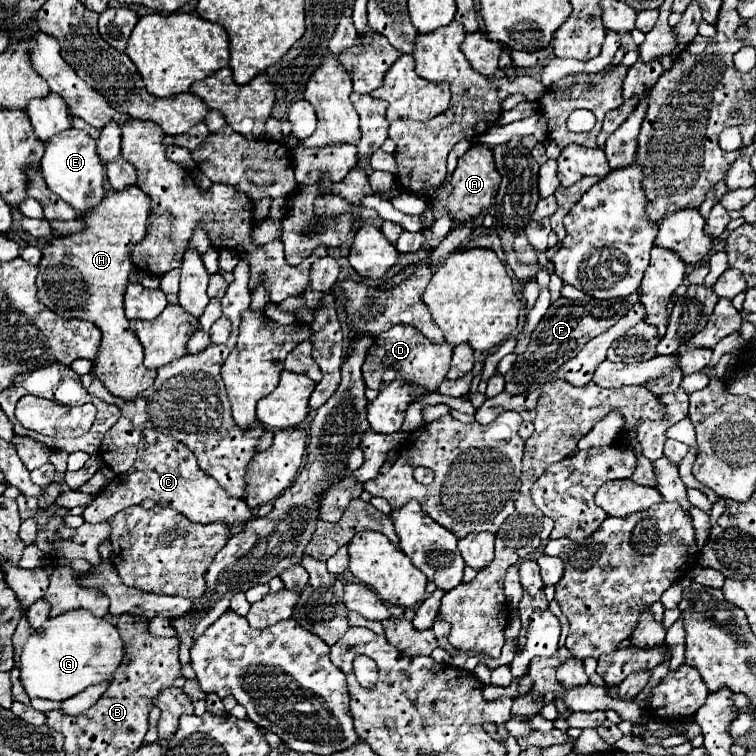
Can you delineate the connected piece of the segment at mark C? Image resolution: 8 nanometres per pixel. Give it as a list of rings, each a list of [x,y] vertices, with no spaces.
[[[143,429],[133,467],[127,473],[117,475],[95,497],[95,501],[85,509],[83,519],[89,523],[103,523],[121,509],[139,505],[143,499],[153,499],[161,507],[173,507],[195,523],[223,521],[229,527],[237,527],[251,519],[251,509],[245,501],[233,499],[213,477],[207,477],[207,473],[197,467],[195,455],[185,445],[155,429]]]

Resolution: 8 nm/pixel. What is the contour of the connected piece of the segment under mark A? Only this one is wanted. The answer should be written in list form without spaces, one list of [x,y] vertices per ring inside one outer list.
[[[473,145],[469,147],[457,161],[457,169],[451,177],[451,195],[447,199],[447,211],[453,221],[471,221],[487,211],[487,207],[493,203],[495,193],[499,189],[499,171],[495,169],[495,161],[491,157],[491,149],[487,145]]]

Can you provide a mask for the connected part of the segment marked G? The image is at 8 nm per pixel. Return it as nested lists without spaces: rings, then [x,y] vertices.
[[[75,609],[55,619],[47,619],[25,643],[21,651],[19,679],[31,699],[65,701],[85,687],[111,677],[125,659],[125,645],[115,625],[91,615],[91,611]]]

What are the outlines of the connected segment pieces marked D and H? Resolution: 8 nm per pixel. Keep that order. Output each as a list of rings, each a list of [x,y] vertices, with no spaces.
[[[395,325],[375,337],[371,349],[367,349],[367,357],[363,363],[363,379],[369,389],[377,391],[385,389],[397,377],[403,377],[405,381],[411,381],[415,385],[423,385],[427,391],[437,391],[449,371],[451,353],[453,347],[445,345],[445,341],[433,343],[427,341],[427,337],[423,337],[423,333],[419,333],[411,325]]]
[[[135,185],[123,191],[107,191],[107,197],[103,197],[99,209],[83,213],[81,219],[85,221],[85,227],[81,231],[53,237],[49,241],[49,245],[43,249],[37,275],[37,297],[41,303],[61,317],[87,319],[101,329],[103,341],[93,361],[93,371],[109,389],[109,393],[127,401],[151,387],[157,377],[155,369],[147,369],[141,363],[141,357],[137,357],[131,349],[127,351],[129,319],[123,311],[127,277],[133,269],[129,253],[145,237],[151,209],[149,205],[151,199]]]

